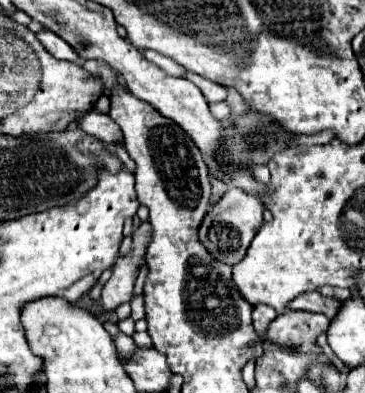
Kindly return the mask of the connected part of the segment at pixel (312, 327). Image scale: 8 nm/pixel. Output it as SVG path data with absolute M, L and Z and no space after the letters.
M285 310L267 328L265 336L259 338L261 344L275 344L285 348L295 348L305 354L319 354L317 336L329 328L329 318L311 312Z

